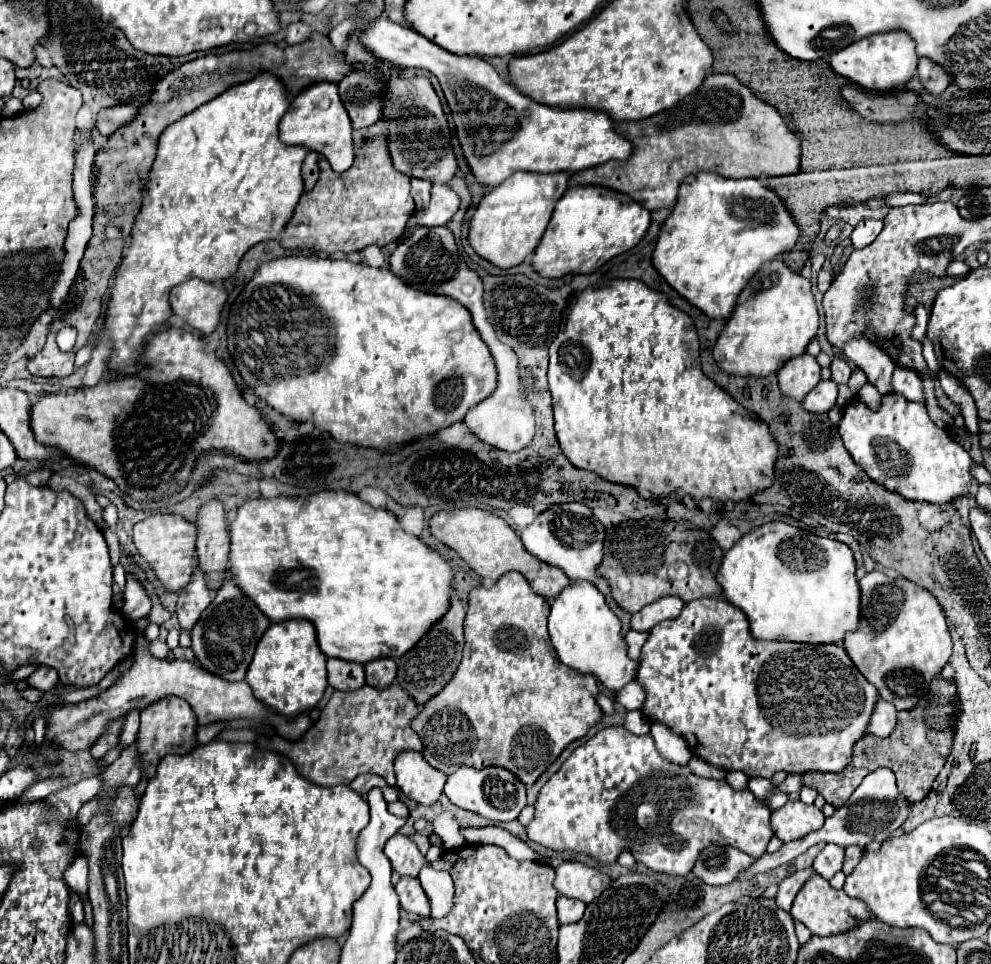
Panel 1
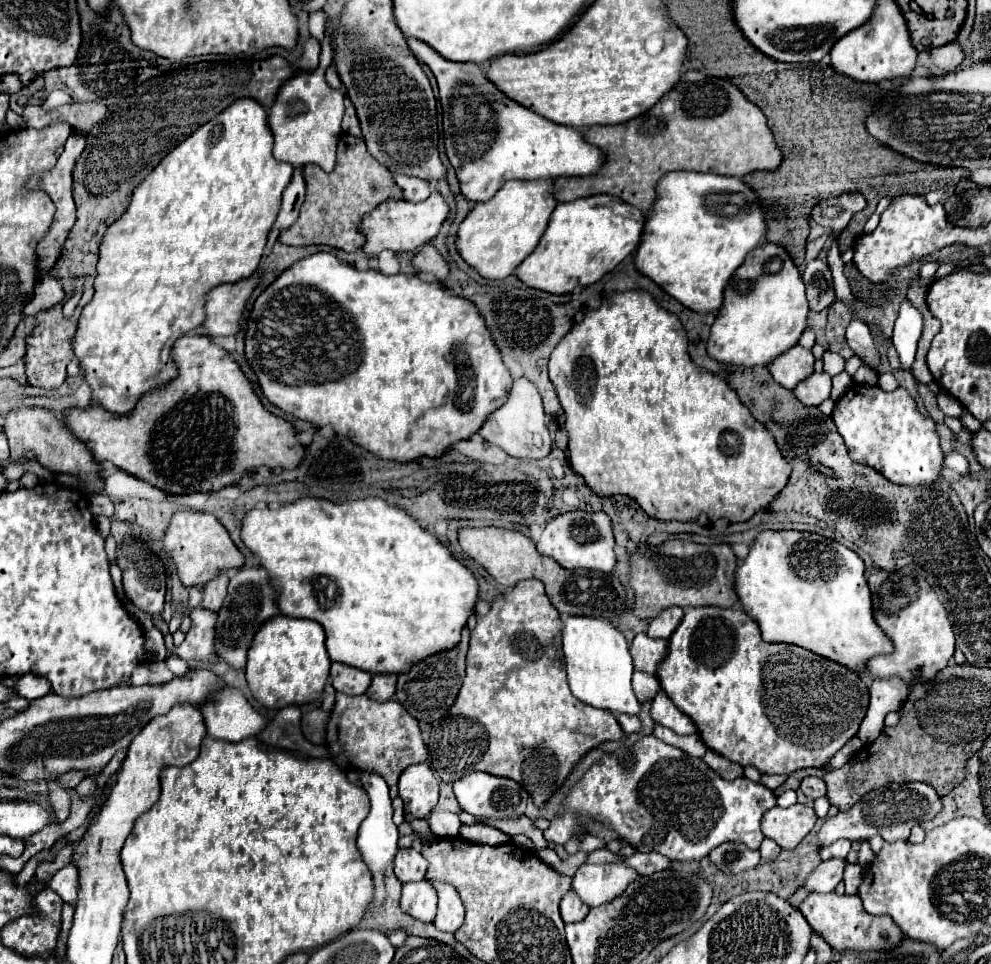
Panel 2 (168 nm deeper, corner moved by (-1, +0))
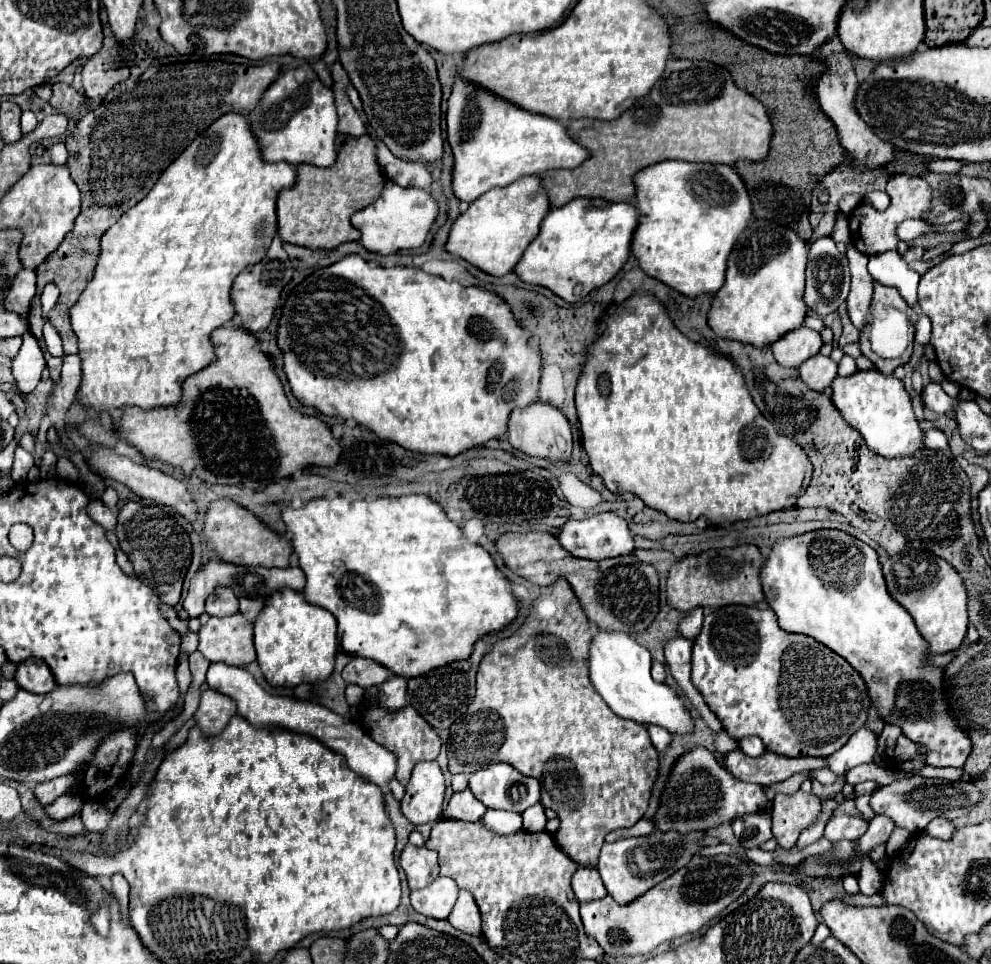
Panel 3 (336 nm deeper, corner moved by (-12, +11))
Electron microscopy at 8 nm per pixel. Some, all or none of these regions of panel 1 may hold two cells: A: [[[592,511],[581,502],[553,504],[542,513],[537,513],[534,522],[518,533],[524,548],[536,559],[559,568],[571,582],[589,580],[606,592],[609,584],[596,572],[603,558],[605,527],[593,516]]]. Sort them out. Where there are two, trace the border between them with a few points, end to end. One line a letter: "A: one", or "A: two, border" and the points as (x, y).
A: one

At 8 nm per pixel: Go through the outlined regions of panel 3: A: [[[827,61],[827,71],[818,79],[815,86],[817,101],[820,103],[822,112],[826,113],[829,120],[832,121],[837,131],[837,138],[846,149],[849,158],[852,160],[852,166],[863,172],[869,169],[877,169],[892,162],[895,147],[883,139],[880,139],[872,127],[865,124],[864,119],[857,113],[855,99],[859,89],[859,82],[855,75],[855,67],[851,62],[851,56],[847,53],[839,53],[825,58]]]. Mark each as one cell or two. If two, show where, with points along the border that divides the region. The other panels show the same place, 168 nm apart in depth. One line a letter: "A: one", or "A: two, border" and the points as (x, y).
A: one

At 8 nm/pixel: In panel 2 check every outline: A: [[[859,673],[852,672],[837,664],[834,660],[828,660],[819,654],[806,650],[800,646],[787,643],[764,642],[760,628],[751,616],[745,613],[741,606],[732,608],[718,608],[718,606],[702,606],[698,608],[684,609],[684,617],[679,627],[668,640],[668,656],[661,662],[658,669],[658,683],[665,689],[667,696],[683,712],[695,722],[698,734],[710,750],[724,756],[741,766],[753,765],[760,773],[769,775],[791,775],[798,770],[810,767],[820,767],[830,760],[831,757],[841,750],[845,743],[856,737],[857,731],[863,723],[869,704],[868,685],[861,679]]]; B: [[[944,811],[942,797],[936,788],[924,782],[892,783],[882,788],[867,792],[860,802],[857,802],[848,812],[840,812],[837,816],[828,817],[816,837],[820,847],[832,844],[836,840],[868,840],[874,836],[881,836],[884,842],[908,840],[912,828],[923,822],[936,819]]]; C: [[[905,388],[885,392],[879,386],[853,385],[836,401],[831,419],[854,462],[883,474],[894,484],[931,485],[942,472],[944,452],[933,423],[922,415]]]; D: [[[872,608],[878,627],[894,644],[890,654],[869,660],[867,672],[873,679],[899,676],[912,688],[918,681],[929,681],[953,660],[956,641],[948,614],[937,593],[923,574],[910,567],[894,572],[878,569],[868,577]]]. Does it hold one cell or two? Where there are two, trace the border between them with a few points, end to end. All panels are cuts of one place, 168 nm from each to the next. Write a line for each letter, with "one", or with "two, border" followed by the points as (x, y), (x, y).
A: one
B: one
C: one
D: one

